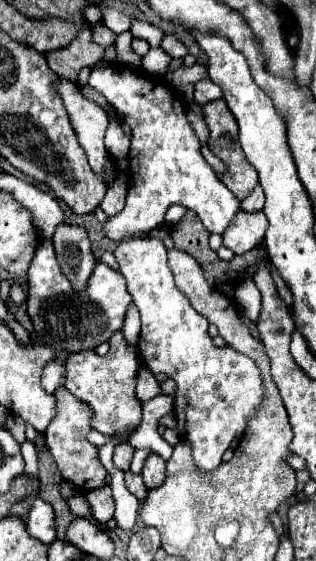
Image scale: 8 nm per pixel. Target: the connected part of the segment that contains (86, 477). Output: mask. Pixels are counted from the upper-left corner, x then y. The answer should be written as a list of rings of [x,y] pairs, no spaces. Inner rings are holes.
[[[60,385],[54,391],[54,397],[56,397],[56,415],[50,421],[44,437],[46,437],[46,445],[58,465],[62,477],[76,483],[82,489],[102,487],[106,469],[100,463],[98,445],[88,441],[88,433],[92,431],[92,419],[94,419],[92,407],[88,407],[88,403],[84,403],[84,401],[80,403],[80,399],[76,399],[72,393],[68,393],[64,385]]]

